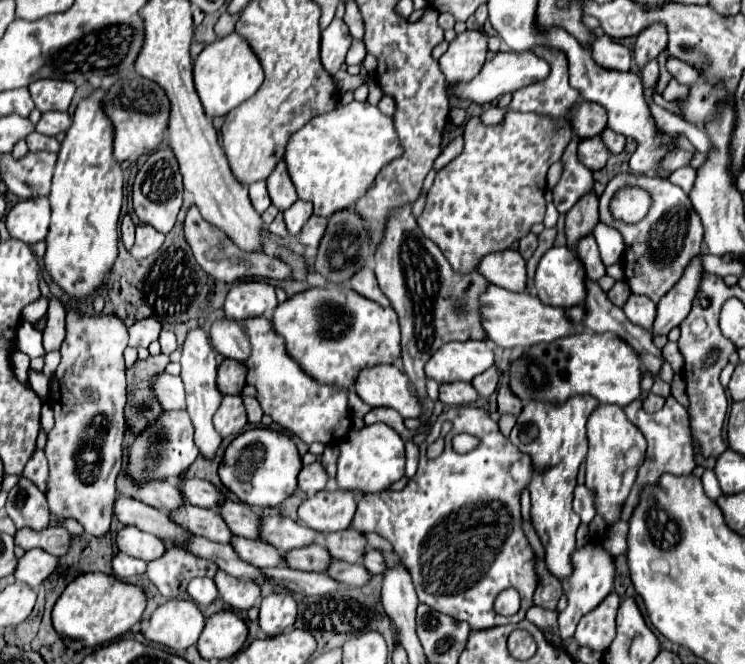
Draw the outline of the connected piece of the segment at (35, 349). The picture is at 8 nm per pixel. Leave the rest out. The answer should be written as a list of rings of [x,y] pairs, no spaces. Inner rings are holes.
[[[22,320],[17,329],[17,346],[18,349],[30,358],[46,354],[42,348],[42,334],[32,328],[30,322]]]

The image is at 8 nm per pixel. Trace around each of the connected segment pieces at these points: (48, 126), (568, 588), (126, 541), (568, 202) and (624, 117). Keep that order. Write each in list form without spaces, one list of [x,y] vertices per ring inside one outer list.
[[[44,112],[40,122],[36,124],[36,130],[46,136],[56,136],[58,132],[66,132],[70,128],[70,114],[68,112]]]
[[[590,541],[586,546],[578,548],[572,552],[572,574],[562,580],[564,586],[564,594],[568,598],[568,606],[564,612],[558,614],[558,626],[560,626],[560,638],[570,638],[574,636],[576,624],[578,620],[588,614],[590,610],[594,610],[610,592],[614,586],[614,576],[616,576],[616,566],[614,566],[614,556],[604,550],[604,546]]]
[[[124,526],[118,532],[116,546],[120,552],[132,558],[140,558],[144,562],[152,562],[166,552],[166,546],[160,538],[156,538],[154,534],[146,534],[134,526]]]
[[[573,134],[568,148],[564,150],[560,162],[564,166],[562,178],[558,180],[558,184],[554,186],[552,194],[554,194],[554,206],[558,208],[560,214],[566,214],[582,196],[590,194],[594,190],[594,176],[592,172],[578,162],[578,145],[581,138]]]
[[[554,28],[554,32],[546,32],[546,36],[550,36],[550,44],[554,44],[556,48],[562,48],[568,56],[568,64],[570,64],[570,84],[580,90],[584,100],[596,102],[600,106],[604,106],[608,110],[608,128],[612,128],[618,134],[624,136],[632,136],[636,140],[636,150],[630,158],[630,170],[634,174],[656,174],[660,178],[668,178],[672,172],[660,168],[660,162],[664,160],[666,154],[670,154],[676,144],[676,134],[664,134],[658,130],[656,120],[650,114],[650,108],[644,100],[644,88],[642,88],[642,80],[638,78],[638,74],[634,72],[606,72],[604,68],[598,68],[598,64],[594,64],[592,54],[586,52],[576,40],[574,36],[570,36],[568,32],[562,32],[560,28]]]

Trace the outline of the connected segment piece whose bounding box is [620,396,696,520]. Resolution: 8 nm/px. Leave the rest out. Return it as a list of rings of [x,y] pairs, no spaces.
[[[672,396],[666,398],[666,404],[662,410],[654,412],[654,414],[646,414],[642,410],[642,404],[632,402],[628,404],[626,408],[626,416],[630,422],[634,422],[640,432],[644,434],[644,438],[648,440],[648,452],[646,452],[646,458],[644,458],[644,464],[638,468],[638,478],[632,486],[632,492],[630,496],[626,498],[626,502],[622,504],[622,512],[620,512],[620,520],[630,520],[634,508],[638,506],[640,502],[640,492],[646,488],[646,486],[654,486],[660,482],[660,476],[662,474],[674,474],[674,476],[682,476],[682,474],[690,474],[694,468],[696,468],[696,462],[694,462],[694,452],[692,452],[692,432],[690,432],[690,418],[688,418],[688,412],[684,406],[680,406]]]

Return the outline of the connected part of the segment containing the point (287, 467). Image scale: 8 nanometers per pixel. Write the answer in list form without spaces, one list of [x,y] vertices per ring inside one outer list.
[[[252,428],[236,436],[220,462],[218,474],[222,484],[234,492],[244,504],[270,508],[284,502],[298,488],[298,472],[302,470],[302,458],[296,444],[280,432],[268,428]]]

